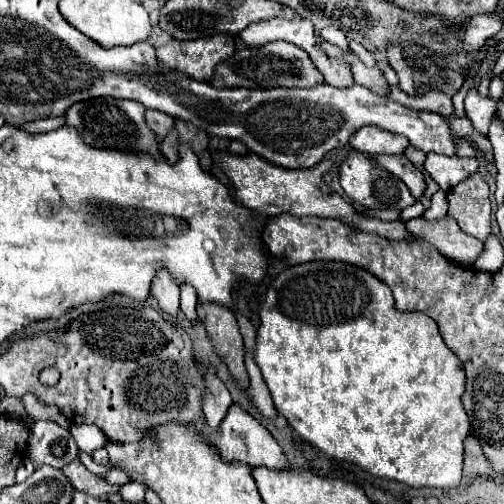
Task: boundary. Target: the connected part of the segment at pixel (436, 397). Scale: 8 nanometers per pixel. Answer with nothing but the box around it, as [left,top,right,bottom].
[254,261,470,489]

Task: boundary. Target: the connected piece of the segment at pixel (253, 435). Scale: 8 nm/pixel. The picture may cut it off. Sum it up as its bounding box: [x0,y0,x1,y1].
[202,405,290,471]

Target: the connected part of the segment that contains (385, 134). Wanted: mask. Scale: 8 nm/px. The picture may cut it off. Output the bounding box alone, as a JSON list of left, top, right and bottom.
[350,125,408,155]

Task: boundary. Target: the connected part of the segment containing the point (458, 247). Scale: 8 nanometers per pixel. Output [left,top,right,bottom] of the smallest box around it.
[406,217,484,265]

